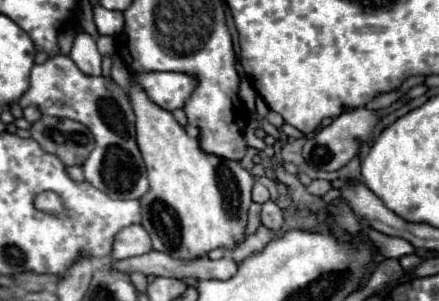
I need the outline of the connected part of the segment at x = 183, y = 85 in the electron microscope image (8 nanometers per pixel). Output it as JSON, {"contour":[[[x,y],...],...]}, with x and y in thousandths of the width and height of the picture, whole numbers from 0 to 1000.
{"contour":[[[312,243],[312,262],[344,336],[380,369],[417,362],[449,289],[449,262],[426,243]]]}

